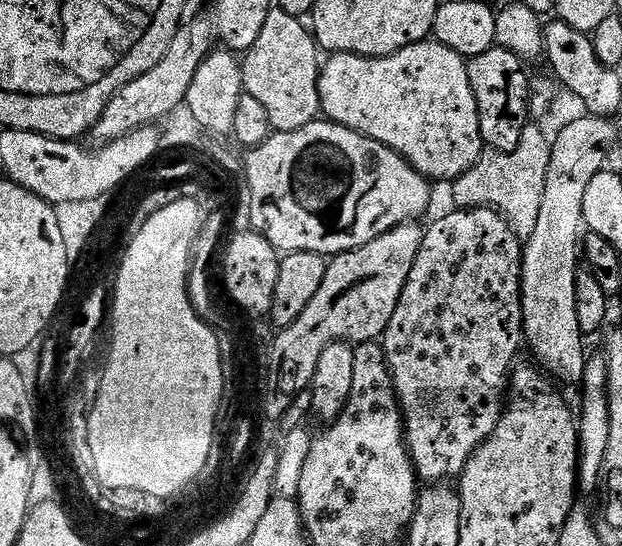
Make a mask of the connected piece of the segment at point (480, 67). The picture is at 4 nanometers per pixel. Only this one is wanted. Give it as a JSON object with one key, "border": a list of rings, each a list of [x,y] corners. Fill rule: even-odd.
{"border":[[[500,47],[483,51],[483,55],[478,57],[468,58],[467,64],[471,91],[475,95],[475,103],[479,111],[482,142],[488,148],[498,149],[504,153],[515,151],[515,147],[519,147],[519,139],[523,139],[526,125],[531,121],[529,77],[525,74],[526,66],[520,57]]]}

